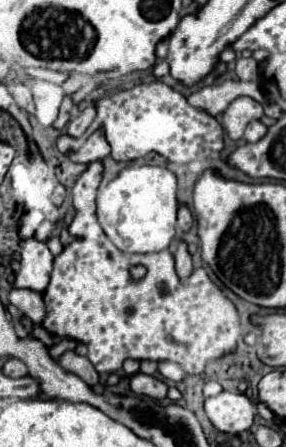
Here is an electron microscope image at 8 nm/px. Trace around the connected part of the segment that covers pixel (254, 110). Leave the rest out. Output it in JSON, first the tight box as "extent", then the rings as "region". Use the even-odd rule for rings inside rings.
{"extent":[221,97,263,141],"region":[[[239,97],[227,107],[221,121],[223,121],[227,135],[233,141],[237,141],[237,139],[243,137],[247,123],[253,121],[253,119],[261,119],[261,117],[263,117],[263,105],[261,103],[257,103],[251,97]]]}

